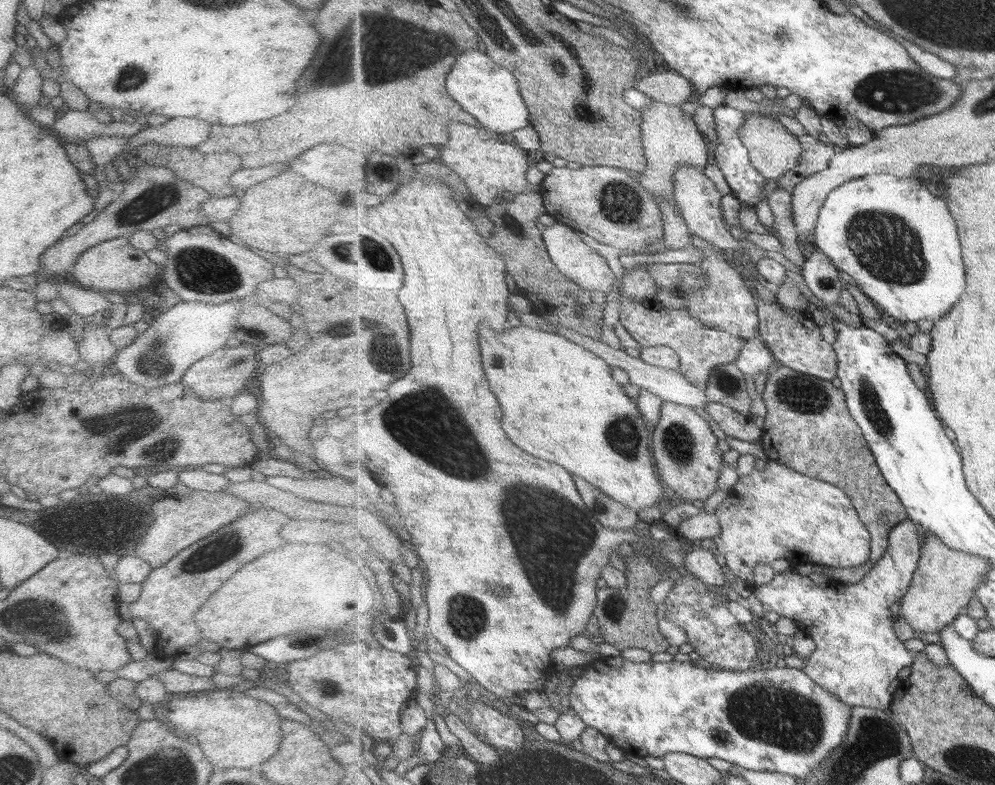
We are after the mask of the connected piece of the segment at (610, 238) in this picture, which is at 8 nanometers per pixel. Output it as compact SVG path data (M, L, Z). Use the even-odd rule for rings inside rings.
M599 164L577 169L553 167L550 173L543 178L539 189L544 198L544 205L547 207L547 213L553 219L583 232L599 243L623 251L628 250L628 254L637 256L637 254L648 255L655 253L649 251L649 246L657 240L664 241L665 230L660 204L653 194L647 192L645 186L641 186L641 182L639 182L636 175L625 169Z

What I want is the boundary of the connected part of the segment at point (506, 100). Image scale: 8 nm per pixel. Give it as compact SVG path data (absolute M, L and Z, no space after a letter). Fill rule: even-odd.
M483 49L467 50L455 62L453 70L447 76L448 95L477 117L487 129L509 138L512 132L527 128L531 114L520 92L517 77L504 66L497 64Z

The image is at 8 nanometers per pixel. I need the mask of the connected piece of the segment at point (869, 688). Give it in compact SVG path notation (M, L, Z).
M911 519L899 523L891 531L889 542L889 551L858 584L852 586L841 584L837 590L834 590L825 581L815 578L813 575L807 576L801 572L795 574L795 572L787 570L781 574L777 573L771 584L752 588L756 598L762 604L769 605L771 610L779 616L797 621L801 631L811 636L817 643L815 652L809 656L808 662L803 667L803 671L815 683L827 691L835 693L847 705L881 708L880 710L883 711L890 711L889 708L893 702L892 690L915 664L915 654L907 650L903 641L897 636L895 629L897 617L893 616L893 612L889 608L891 608L891 604L899 603L912 588L912 581L917 573L922 552L919 528Z

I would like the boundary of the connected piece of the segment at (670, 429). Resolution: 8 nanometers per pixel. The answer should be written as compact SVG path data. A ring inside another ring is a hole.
M667 399L662 406L659 424L653 428L652 456L659 476L666 487L675 492L675 498L666 499L663 505L653 509L641 510L640 520L646 523L661 520L664 508L676 501L686 503L690 500L705 501L719 490L723 463L723 450L719 450L719 438L713 434L713 428L687 405L682 405Z

